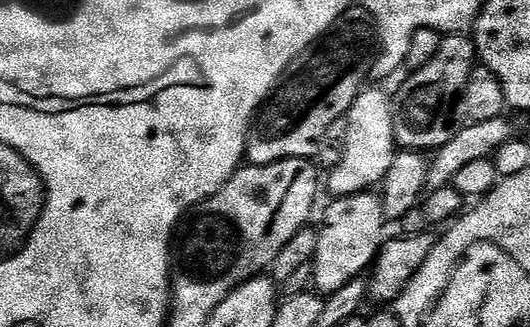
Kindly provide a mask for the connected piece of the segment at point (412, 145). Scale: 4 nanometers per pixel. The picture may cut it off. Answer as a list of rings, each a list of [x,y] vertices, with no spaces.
[[[447,35],[425,67],[414,70],[393,93],[391,114],[396,146],[403,151],[434,151],[445,147],[461,125],[463,92],[477,64],[475,42],[467,35]]]

